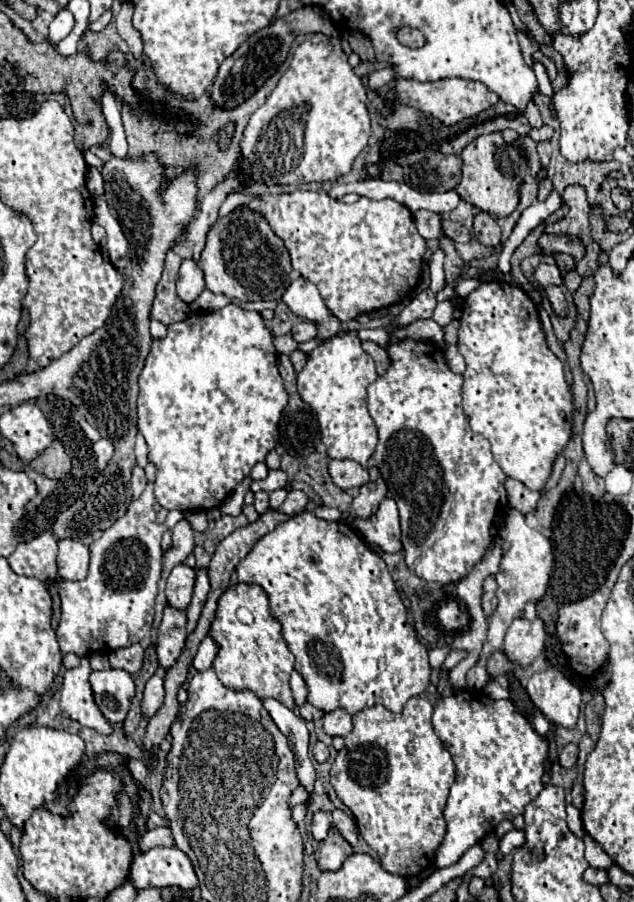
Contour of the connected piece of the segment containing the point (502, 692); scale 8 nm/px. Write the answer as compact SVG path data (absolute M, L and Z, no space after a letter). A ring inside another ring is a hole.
M491 682L491 684L487 684L485 688L483 688L483 692L487 694L487 696L491 696L493 700L501 700L501 698L509 698L509 692L503 688L503 686L499 686L497 682Z

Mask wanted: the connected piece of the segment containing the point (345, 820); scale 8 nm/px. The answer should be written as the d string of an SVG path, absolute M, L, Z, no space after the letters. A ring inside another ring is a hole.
M333 810L333 824L351 846L357 844L357 826L351 816L347 816L343 810Z

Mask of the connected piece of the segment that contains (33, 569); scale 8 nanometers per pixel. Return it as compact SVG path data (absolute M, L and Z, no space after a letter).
M47 530L41 536L33 538L31 542L19 544L7 560L17 574L35 576L49 584L51 580L59 580L55 558L57 558L57 538L53 530Z

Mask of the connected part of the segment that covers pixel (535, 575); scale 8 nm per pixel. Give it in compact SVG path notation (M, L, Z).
M509 510L505 524L501 528L501 538L503 538L503 558L499 564L499 572L495 574L497 578L497 606L491 614L491 622L489 622L489 630L487 630L487 640L481 648L479 660L477 664L467 672L467 684L471 690L481 690L487 684L488 673L485 670L487 660L501 650L503 646L503 638L507 628L511 626L511 622L515 618L519 618L523 614L523 608L527 602L539 602L547 590L549 584L549 576L551 576L551 566L553 566L553 550L549 540L535 528L527 526L525 516L517 510Z

